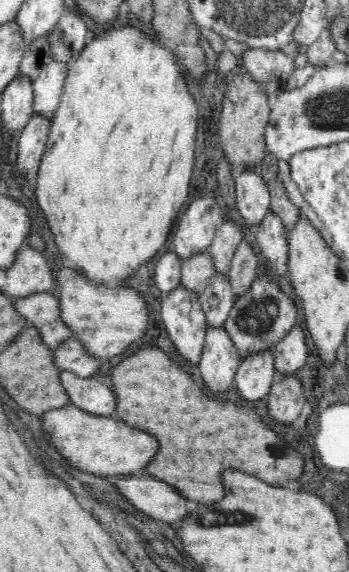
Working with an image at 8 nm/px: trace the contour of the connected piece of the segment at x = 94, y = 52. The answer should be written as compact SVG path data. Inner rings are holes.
M124 25L90 36L78 59L69 64L67 69L60 106L49 125L47 143L40 159L36 178L36 202L42 208L56 248L61 252L61 258L66 256L72 264L76 264L76 268L82 270L80 274L88 279L88 283L120 287L130 274L134 274L140 266L148 266L152 258L155 260L162 253L163 246L170 236L170 224L175 222L180 208L188 200L190 175L194 166L197 106L189 93L182 69L175 62L174 54L168 51L168 47L153 40L152 34L148 35L138 27Z

